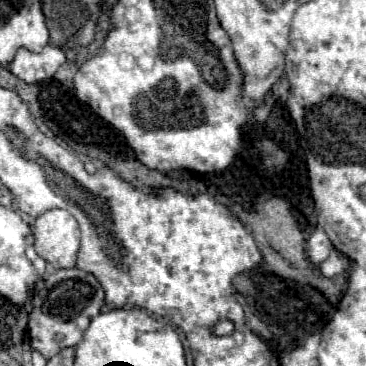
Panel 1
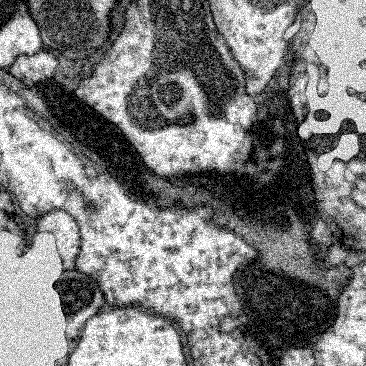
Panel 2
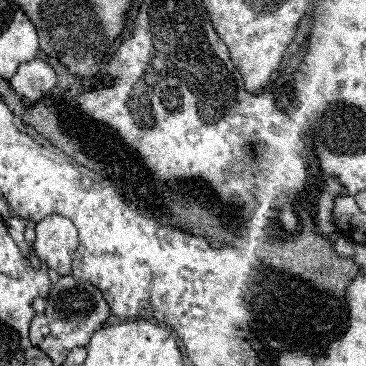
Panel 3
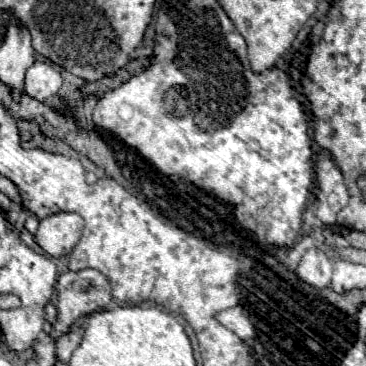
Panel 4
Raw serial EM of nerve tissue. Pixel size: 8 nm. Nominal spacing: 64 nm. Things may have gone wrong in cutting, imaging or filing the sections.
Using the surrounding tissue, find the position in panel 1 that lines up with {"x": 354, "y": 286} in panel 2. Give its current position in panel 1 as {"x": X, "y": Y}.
{"x": 355, "y": 289}

